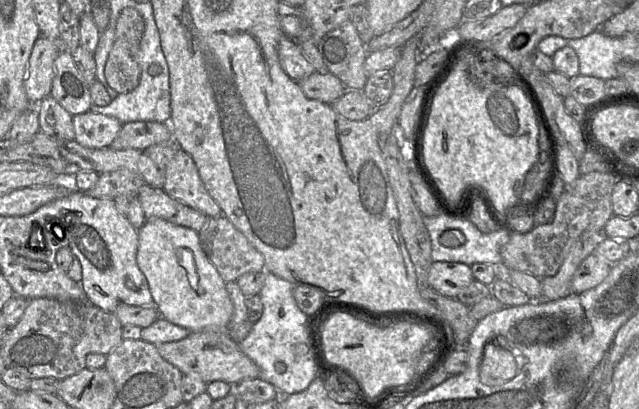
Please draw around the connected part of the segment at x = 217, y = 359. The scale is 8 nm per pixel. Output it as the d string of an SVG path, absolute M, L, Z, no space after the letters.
M205 329L191 332L184 339L155 344L160 355L177 367L184 375L197 374L207 384L225 381L232 386L243 380L260 377L260 369L239 347L225 330Z

